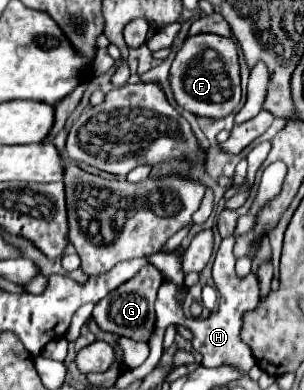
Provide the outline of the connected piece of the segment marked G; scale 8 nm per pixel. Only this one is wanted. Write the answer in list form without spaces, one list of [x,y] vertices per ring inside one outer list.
[[[145,265],[133,279],[125,281],[119,285],[115,291],[111,291],[107,297],[103,297],[95,309],[93,309],[93,321],[101,331],[119,335],[119,337],[129,337],[133,341],[149,341],[155,329],[155,299],[157,299],[157,289],[163,283],[163,275],[157,267]]]

